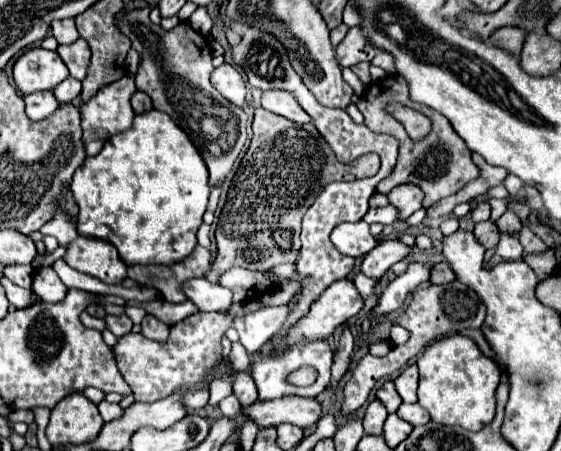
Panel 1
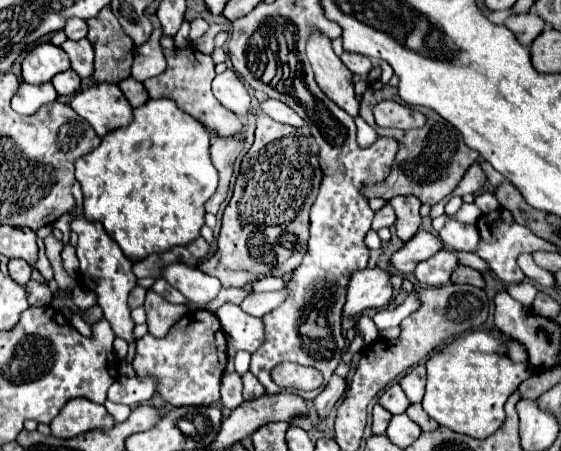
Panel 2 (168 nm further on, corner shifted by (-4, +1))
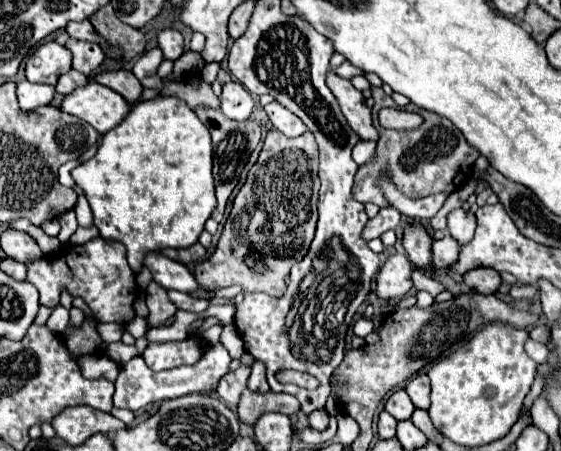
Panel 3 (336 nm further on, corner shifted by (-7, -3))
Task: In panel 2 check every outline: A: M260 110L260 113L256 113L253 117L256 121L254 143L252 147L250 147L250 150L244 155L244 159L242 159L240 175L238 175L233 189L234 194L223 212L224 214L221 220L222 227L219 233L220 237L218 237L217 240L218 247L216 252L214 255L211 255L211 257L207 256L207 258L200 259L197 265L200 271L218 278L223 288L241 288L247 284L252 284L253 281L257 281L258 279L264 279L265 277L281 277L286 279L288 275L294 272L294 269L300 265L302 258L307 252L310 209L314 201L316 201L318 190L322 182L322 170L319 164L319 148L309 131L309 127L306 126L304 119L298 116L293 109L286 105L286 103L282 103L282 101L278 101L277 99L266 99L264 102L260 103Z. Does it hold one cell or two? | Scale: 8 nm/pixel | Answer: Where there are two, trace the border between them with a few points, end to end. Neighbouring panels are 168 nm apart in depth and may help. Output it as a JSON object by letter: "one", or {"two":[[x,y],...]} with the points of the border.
{"A":{"two":[[260,113],[267,114],[277,122],[291,126],[305,125]]}}

